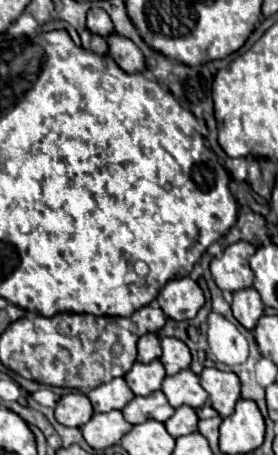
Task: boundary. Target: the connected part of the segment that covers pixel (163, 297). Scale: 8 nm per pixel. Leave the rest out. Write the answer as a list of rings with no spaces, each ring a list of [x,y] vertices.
[[[178,278],[160,290],[156,302],[168,318],[190,320],[204,306],[204,294],[192,278]]]

